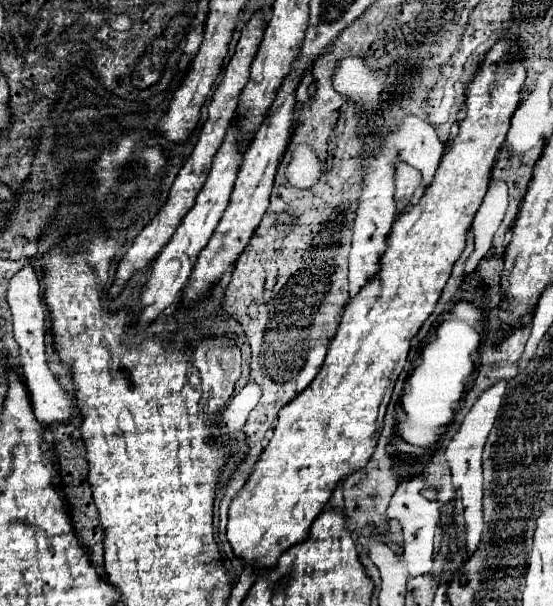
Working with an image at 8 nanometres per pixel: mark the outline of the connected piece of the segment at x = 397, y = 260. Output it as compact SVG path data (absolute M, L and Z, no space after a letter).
M498 40L482 60L476 76L466 84L466 118L460 120L456 138L452 138L444 150L432 184L424 190L418 204L410 206L394 220L386 238L386 250L380 256L380 270L344 306L340 324L328 346L320 372L304 392L300 392L280 410L274 436L260 454L246 488L230 504L226 532L228 542L236 556L244 558L256 568L272 568L284 550L300 540L306 540L310 524L326 508L336 484L352 472L364 468L376 450L386 406L390 402L396 378L406 364L410 340L432 314L440 292L450 278L452 266L466 246L466 232L470 230L474 214L482 204L494 160L506 140L510 118L520 104L526 66L522 60L510 60L510 48L512 40Z

